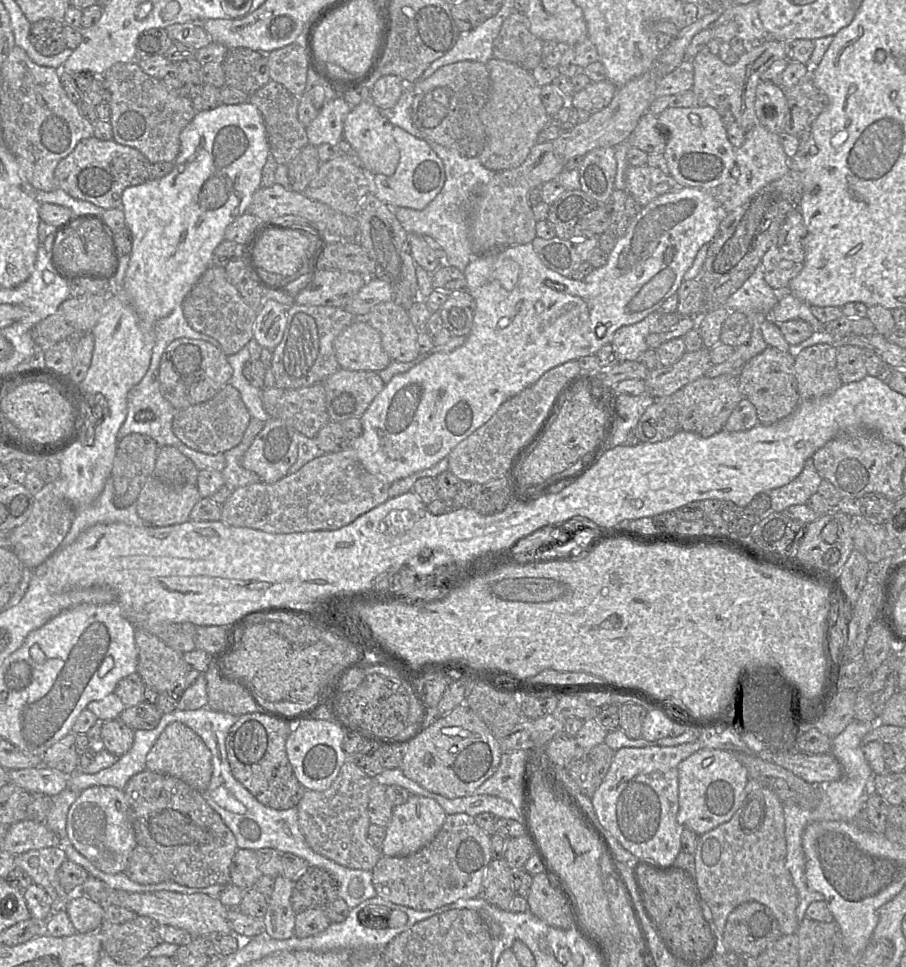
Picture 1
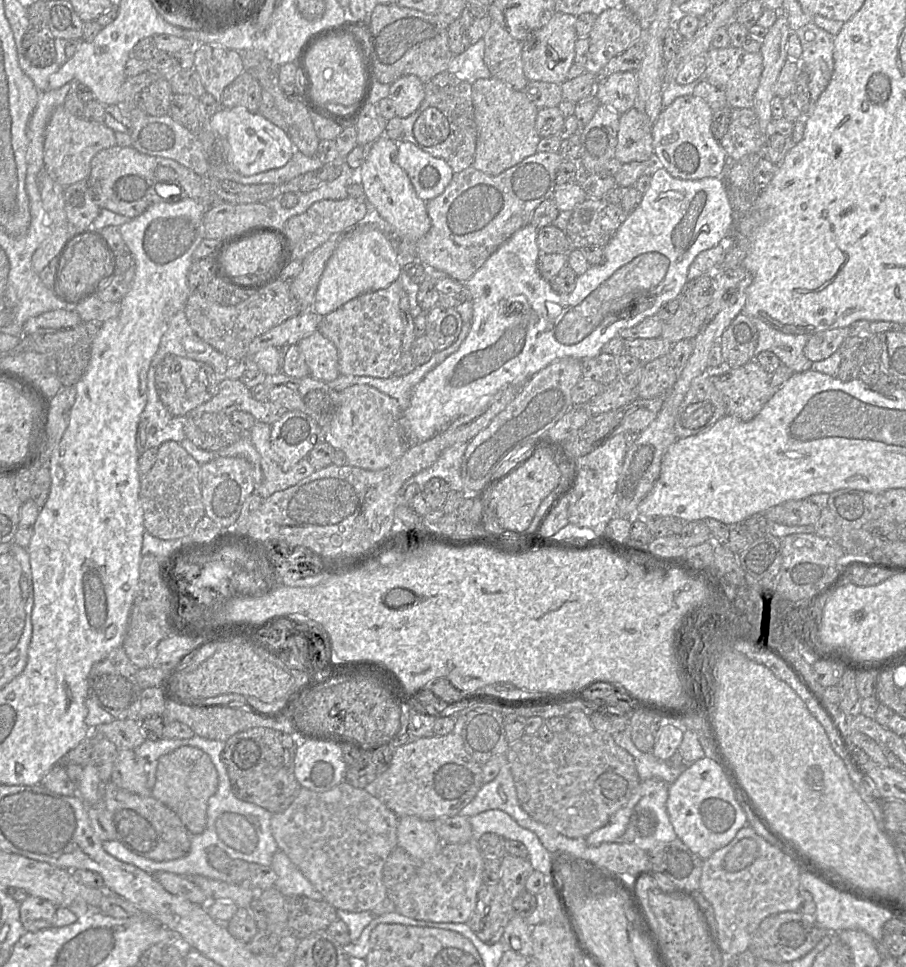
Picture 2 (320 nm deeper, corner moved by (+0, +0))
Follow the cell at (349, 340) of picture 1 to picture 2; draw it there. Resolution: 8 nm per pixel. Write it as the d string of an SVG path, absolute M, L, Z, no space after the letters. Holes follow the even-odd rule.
M319 331L297 343L309 368L310 376L323 382L330 382L340 376L338 350Z

